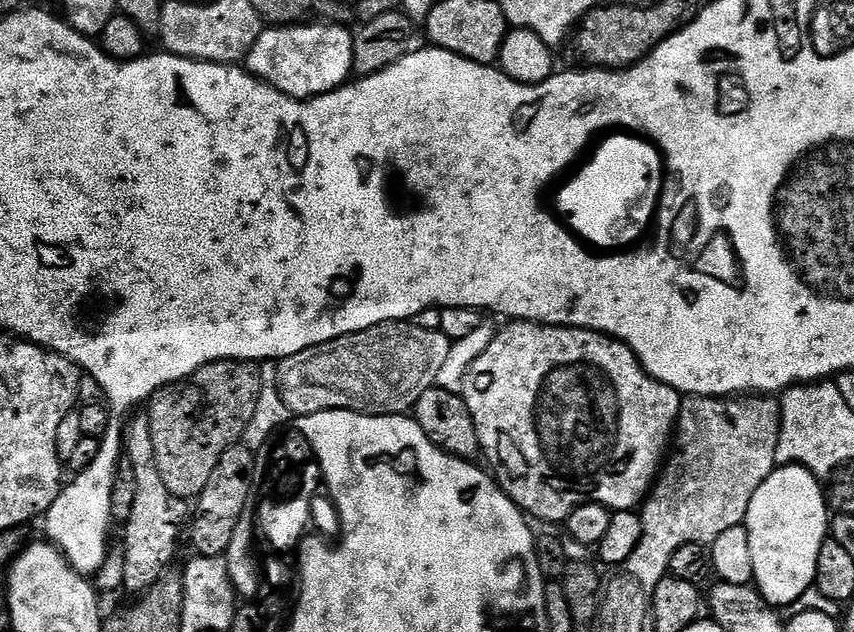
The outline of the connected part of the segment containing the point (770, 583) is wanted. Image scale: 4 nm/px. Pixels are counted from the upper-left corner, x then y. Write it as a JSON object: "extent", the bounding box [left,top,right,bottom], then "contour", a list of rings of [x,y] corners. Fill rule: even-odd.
{"extent":[746,464,830,610],"contour":[[[785,464],[770,473],[766,482],[754,490],[754,498],[750,498],[746,527],[750,534],[750,558],[754,558],[752,578],[764,601],[780,610],[802,599],[808,588],[810,592],[816,583],[818,550],[822,550],[822,542],[830,536],[830,505],[820,484],[821,481],[809,468],[800,464]]]}

